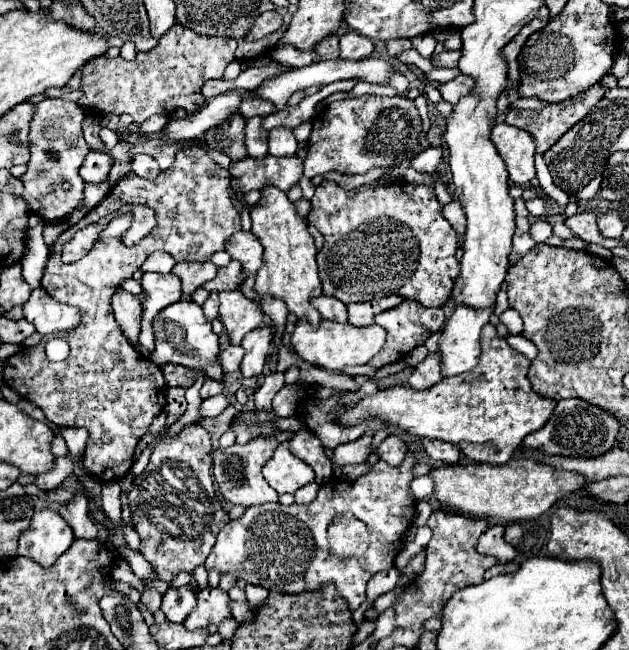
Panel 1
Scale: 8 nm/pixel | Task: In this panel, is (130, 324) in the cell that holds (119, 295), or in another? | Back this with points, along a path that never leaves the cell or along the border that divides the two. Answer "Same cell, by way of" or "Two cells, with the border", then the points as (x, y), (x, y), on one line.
Same cell, by way of (130, 309)

